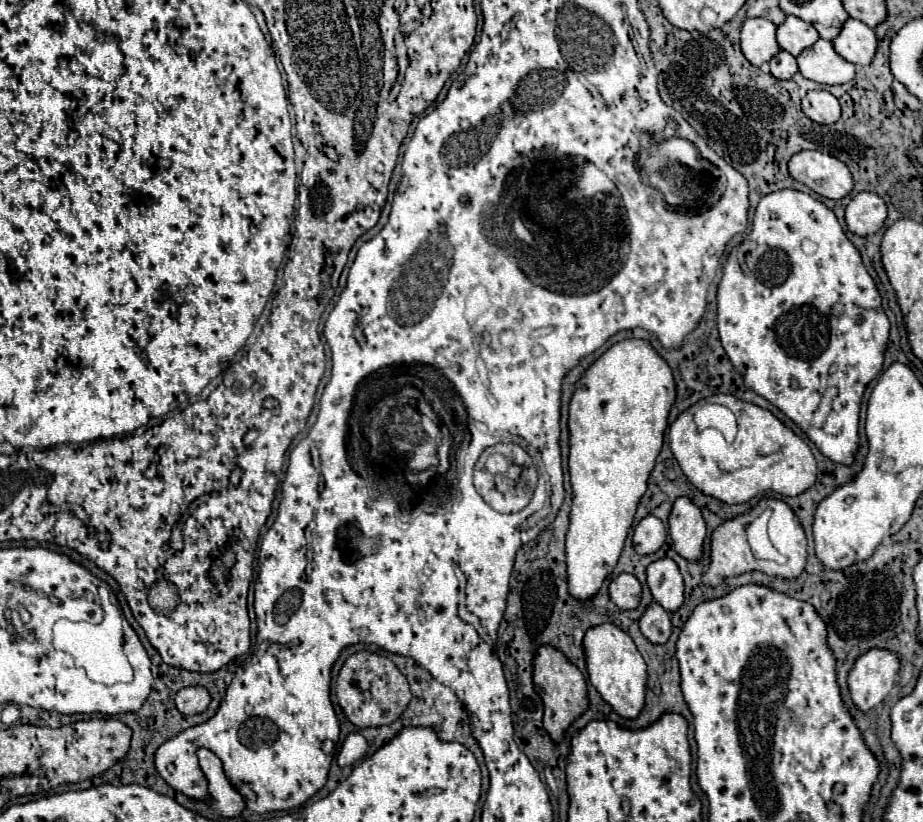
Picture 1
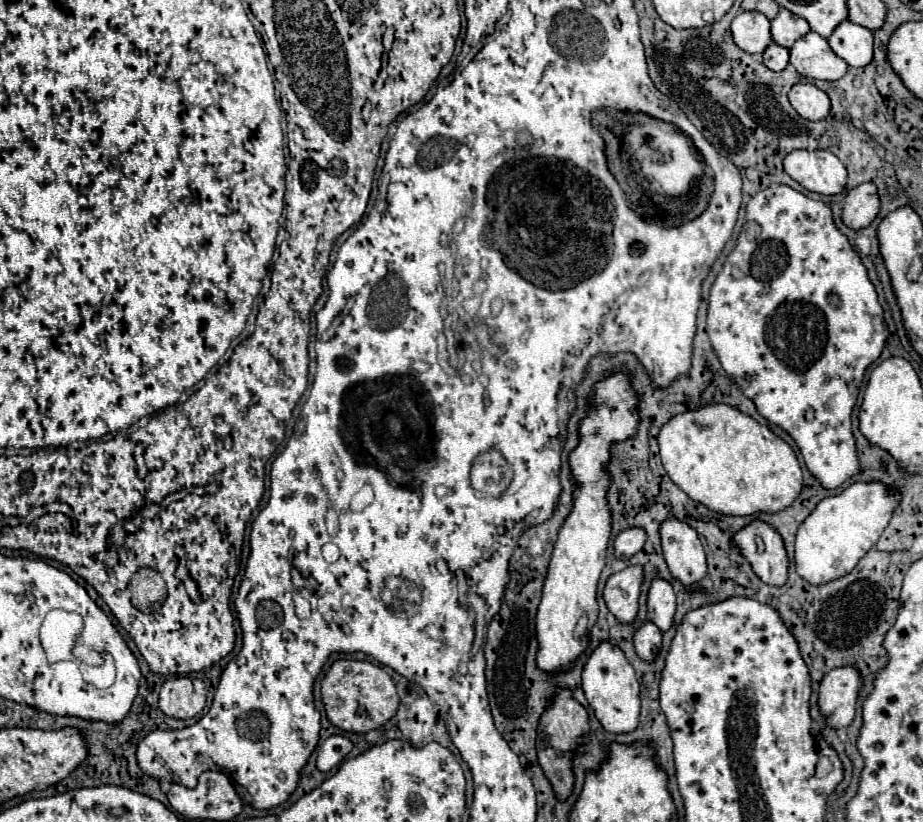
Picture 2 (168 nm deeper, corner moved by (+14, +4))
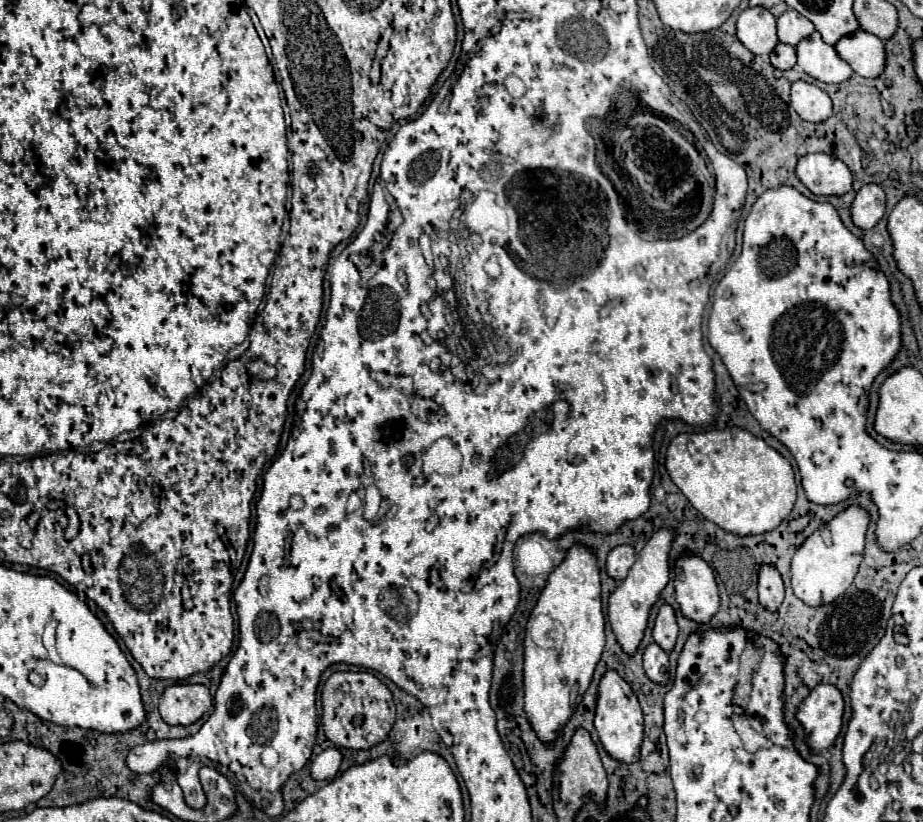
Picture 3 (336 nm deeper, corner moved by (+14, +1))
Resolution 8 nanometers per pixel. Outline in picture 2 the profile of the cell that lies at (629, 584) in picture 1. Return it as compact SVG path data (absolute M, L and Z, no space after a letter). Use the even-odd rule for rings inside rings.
M628 566L618 574L612 574L604 588L604 602L608 610L622 624L632 624L638 614L638 598L644 582L642 566Z

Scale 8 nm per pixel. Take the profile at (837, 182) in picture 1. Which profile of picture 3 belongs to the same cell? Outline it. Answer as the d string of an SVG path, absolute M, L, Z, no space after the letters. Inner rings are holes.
M826 153L800 157L796 175L814 195L844 195L852 189L850 169L840 159Z

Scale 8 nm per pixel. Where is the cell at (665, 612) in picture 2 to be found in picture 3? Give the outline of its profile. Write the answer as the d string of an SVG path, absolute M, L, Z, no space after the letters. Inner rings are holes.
M664 603L664 605L658 609L652 635L654 635L654 641L656 641L664 651L670 651L670 649L676 645L678 623L676 623L676 615L674 615L672 605Z

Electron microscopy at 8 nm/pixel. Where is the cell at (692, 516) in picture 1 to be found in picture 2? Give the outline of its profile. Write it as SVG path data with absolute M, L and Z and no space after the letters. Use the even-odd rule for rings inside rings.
M668 518L660 530L662 550L668 562L670 574L686 590L694 590L696 582L702 582L708 574L706 554L694 528L676 518Z

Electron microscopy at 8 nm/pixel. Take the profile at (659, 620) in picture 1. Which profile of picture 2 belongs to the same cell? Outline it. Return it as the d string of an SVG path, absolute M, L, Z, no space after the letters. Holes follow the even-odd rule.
M646 622L634 634L634 646L636 646L638 656L644 662L654 662L660 646L662 646L662 632L654 626L654 622Z

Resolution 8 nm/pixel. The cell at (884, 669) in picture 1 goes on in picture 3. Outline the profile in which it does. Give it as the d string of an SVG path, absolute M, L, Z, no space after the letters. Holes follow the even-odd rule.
M818 685L798 707L798 721L804 725L814 753L824 751L842 731L844 697L836 685Z

